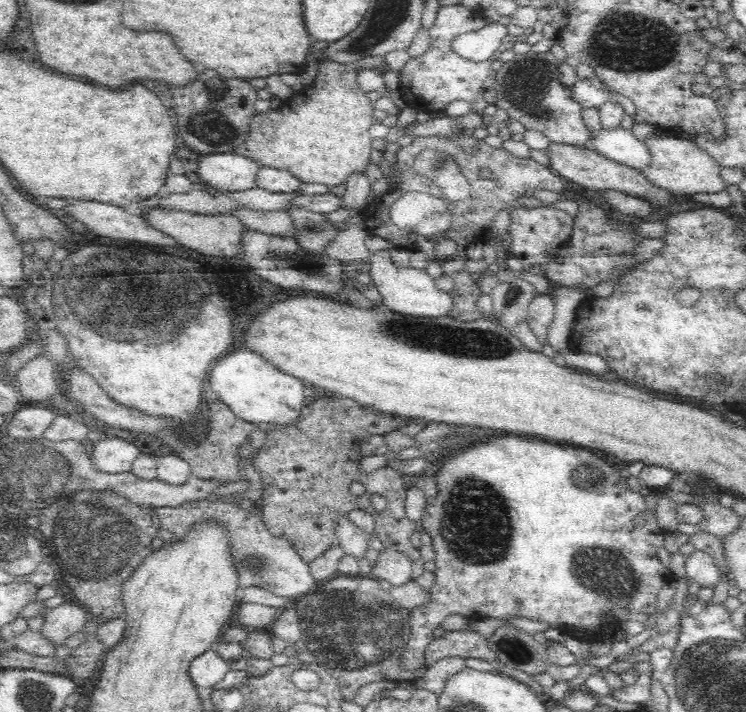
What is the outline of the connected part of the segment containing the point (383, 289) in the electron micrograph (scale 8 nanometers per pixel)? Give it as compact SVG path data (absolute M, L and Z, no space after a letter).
M376 250L370 252L368 258L367 272L371 276L371 282L382 295L382 304L398 314L408 314L410 316L446 316L450 312L452 297L449 292L443 292L434 283L434 279L426 273L424 269L411 266L398 267L394 264L388 250Z

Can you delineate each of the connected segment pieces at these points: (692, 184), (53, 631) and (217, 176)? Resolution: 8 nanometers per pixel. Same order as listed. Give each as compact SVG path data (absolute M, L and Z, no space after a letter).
M650 136L645 140L652 162L641 172L654 186L673 194L696 194L697 192L720 192L728 185L720 177L722 167L706 151L700 149L695 141L672 136Z
M66 602L46 613L39 632L54 645L64 645L67 638L85 630L89 617L86 607Z
M226 152L200 155L198 162L197 174L199 180L214 188L233 193L257 186L257 172L260 170L261 165L250 158L242 156L242 154Z

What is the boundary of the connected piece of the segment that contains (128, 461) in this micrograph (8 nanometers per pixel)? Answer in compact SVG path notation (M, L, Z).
M103 436L95 444L91 463L96 469L110 474L128 472L140 453L139 447L132 442L121 437Z

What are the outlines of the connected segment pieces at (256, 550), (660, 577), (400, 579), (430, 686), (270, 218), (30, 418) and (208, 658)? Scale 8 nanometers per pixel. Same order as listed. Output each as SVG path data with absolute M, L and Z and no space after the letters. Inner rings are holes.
M204 499L184 503L176 508L162 506L155 511L161 525L176 538L184 538L184 534L196 524L196 520L215 520L223 524L229 534L229 549L236 561L240 591L256 586L272 592L275 596L296 602L298 596L304 596L316 588L317 583L310 575L309 563L302 561L287 540L270 535L270 531L264 526L260 510L255 509L248 514L233 503L210 502Z
M512 434L491 436L486 441L473 441L467 447L458 449L453 454L446 453L438 460L438 470L433 479L436 481L438 492L436 496L424 496L424 512L422 512L422 526L431 536L434 560L436 561L436 583L430 588L432 604L420 606L412 610L410 616L412 622L412 634L406 644L406 651L402 656L402 668L414 670L422 666L426 646L434 639L434 629L440 627L443 620L453 614L461 614L464 617L475 616L480 618L529 618L532 621L548 622L552 628L560 629L566 636L574 636L579 639L600 636L610 637L615 630L620 628L620 620L615 614L604 614L602 610L620 607L628 607L633 613L642 613L650 616L658 613L658 593L671 581L671 572L667 570L657 555L657 550L663 546L663 530L656 525L656 513L647 503L646 497L640 495L637 489L631 488L627 479L620 477L619 471L604 462L600 456L592 454L586 448L574 448L574 446L562 446L561 443L544 442L544 440L524 440ZM642 517L647 524L638 525L635 520Z
M384 546L378 552L370 576L376 580L390 582L392 587L402 586L413 580L411 559L389 546Z
M448 657L439 660L436 664L430 666L420 678L410 681L409 688L412 688L412 690L431 690L438 695L439 692L442 692L444 684L446 684L446 678L448 678L450 674L460 672L464 666L466 666L466 659L462 657Z
M234 208L230 215L238 218L245 228L270 235L292 237L295 234L291 217L286 211L261 212L248 208Z
M25 403L20 410L9 415L6 436L15 440L39 439L58 414L58 410L32 407L32 404Z
M209 649L190 663L189 675L197 688L208 688L220 682L229 670L226 660Z

